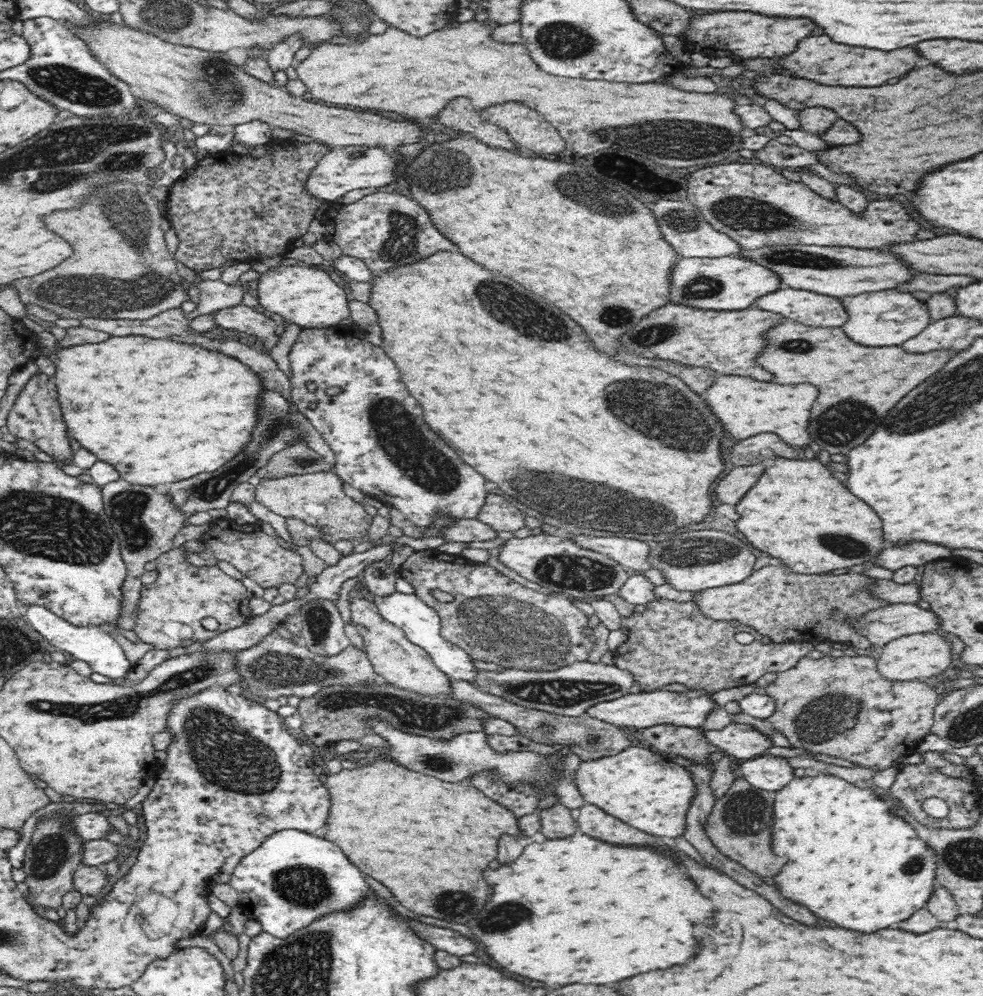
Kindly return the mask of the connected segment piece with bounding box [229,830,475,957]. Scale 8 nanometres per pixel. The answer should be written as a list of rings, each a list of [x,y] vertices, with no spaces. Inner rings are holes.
[[[281,830],[268,837],[259,849],[243,858],[231,874],[229,883],[241,896],[246,913],[262,924],[264,932],[278,939],[290,938],[326,915],[349,913],[372,901],[372,905],[384,905],[390,920],[406,925],[410,934],[435,950],[457,957],[475,951],[474,943],[452,929],[400,916],[372,890],[364,874],[346,858],[340,846],[301,830]]]

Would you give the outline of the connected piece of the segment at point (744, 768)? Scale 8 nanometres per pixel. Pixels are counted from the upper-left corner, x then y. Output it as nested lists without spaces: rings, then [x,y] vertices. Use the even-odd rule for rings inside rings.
[[[761,755],[740,765],[743,777],[762,790],[782,790],[795,779],[794,769],[784,757]]]

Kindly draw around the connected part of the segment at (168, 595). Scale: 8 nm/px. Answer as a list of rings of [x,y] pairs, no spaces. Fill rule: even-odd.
[[[184,543],[178,548],[173,548],[156,557],[154,564],[157,566],[157,577],[154,582],[143,585],[136,612],[136,633],[138,638],[150,648],[156,650],[172,650],[172,648],[186,648],[196,642],[208,642],[219,634],[235,628],[253,623],[262,615],[252,616],[250,599],[252,592],[244,586],[242,581],[228,576],[216,563],[206,566],[194,566],[188,562],[188,556],[192,550],[188,550]],[[206,616],[213,616],[219,621],[219,629],[209,631],[201,625],[201,620]],[[180,622],[193,628],[193,637],[177,640],[170,638],[170,630],[164,630],[164,626],[170,626]]]

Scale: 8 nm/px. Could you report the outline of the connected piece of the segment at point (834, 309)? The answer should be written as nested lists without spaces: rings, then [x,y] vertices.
[[[776,290],[772,294],[760,296],[752,308],[776,312],[788,320],[806,326],[842,326],[848,316],[836,298],[824,294],[812,294],[808,290]]]

